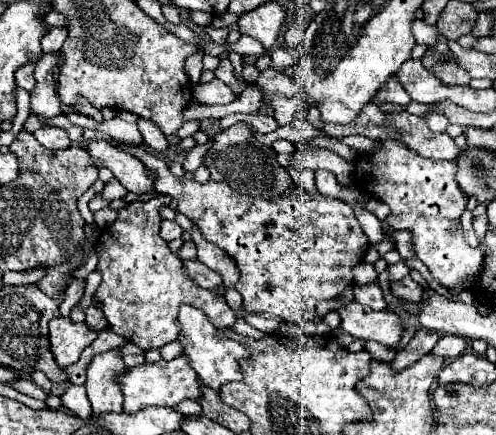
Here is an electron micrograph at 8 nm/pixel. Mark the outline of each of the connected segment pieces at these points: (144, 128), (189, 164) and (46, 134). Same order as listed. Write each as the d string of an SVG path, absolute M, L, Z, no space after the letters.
M139 119L137 125L139 125L139 131L141 131L143 139L145 139L145 145L149 145L155 151L165 151L169 147L165 135L153 123L147 123L145 119Z
M207 143L207 145L195 145L193 149L189 149L189 151L187 151L187 159L185 159L185 163L183 163L185 171L195 171L195 169L201 165L201 161L205 159L209 147L211 147L211 143Z
M43 127L43 129L37 129L33 135L47 149L67 149L71 145L67 131L57 127Z

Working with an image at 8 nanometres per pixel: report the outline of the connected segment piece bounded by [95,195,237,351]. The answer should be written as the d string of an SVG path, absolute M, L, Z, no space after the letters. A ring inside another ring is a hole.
M169 195L131 203L119 211L117 221L105 231L107 235L99 235L95 247L99 255L97 271L103 275L103 281L97 289L97 301L103 307L109 327L117 335L139 345L143 351L159 349L161 345L175 341L175 335L179 333L175 327L175 311L179 311L181 303L201 309L215 327L233 325L237 319L225 299L219 299L213 295L213 291L201 289L187 279L181 259L159 237L159 207L169 203Z

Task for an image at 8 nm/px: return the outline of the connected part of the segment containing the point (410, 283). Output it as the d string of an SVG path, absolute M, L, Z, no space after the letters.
M407 275L407 277L391 283L391 293L393 293L395 297L407 299L407 301L411 301L411 303L419 303L419 301L421 301L421 289L423 289L423 287L421 287L419 283L415 283L415 281L411 279L411 275Z

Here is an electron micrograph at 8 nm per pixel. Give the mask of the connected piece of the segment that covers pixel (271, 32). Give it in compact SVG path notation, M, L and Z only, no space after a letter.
M277 1L259 5L239 17L241 33L259 39L267 51L277 43L283 23L285 23L285 11L281 5L277 5Z

